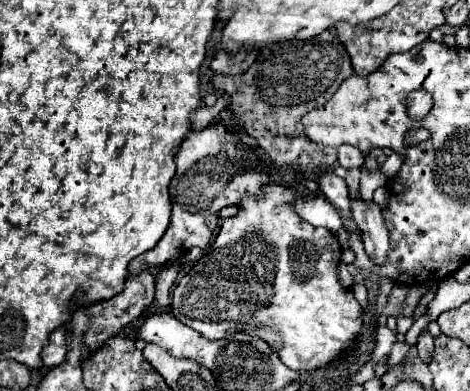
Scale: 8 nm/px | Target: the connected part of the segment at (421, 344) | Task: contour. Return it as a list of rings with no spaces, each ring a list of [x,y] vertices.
[[[423,331],[421,335],[419,335],[419,341],[417,341],[417,351],[419,351],[419,357],[421,357],[421,361],[423,363],[429,363],[433,357],[433,337],[427,333],[427,331]]]

